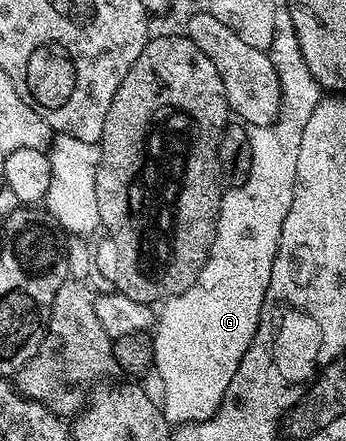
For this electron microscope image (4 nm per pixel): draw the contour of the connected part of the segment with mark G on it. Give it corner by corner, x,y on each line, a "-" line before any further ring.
280,120
274,128
252,126
248,130
248,139
252,149
250,172
243,182
223,191
216,239
202,272
193,286
167,299
159,307
161,310
158,310
152,340
152,364
154,375
160,381
159,405
165,418
173,423
176,421
176,424
204,422
212,418
226,394
226,388
230,388
230,380
234,380
234,372
238,372
238,364
250,348
260,323
266,288
270,284
270,268
274,264
278,240
282,236
282,220
286,220
286,212
290,212
298,168
299,129
293,126
292,130
290,123

